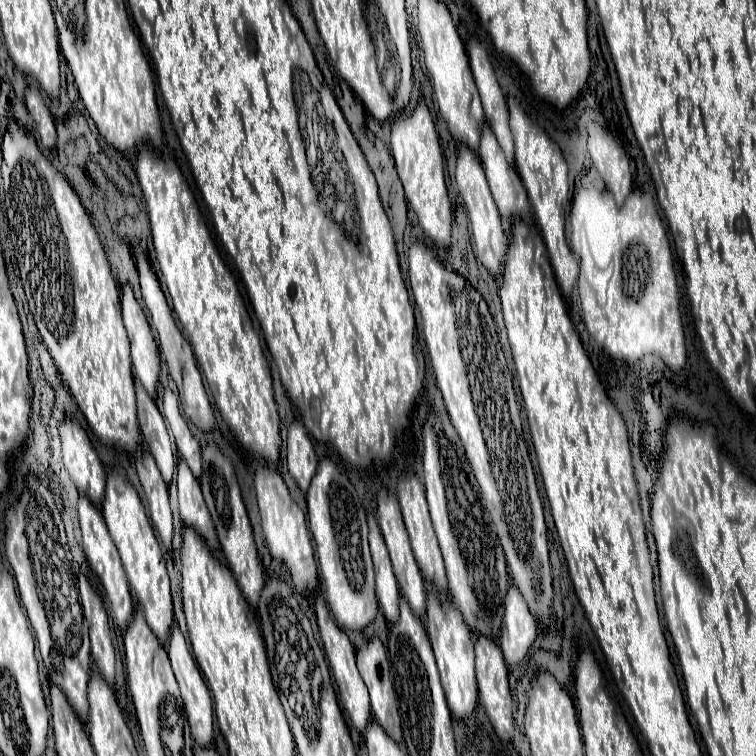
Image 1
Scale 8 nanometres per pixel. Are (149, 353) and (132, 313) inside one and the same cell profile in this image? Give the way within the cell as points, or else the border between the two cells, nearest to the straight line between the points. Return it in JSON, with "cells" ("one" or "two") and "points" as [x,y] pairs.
{"cells":"one","points":[[140,334]]}

